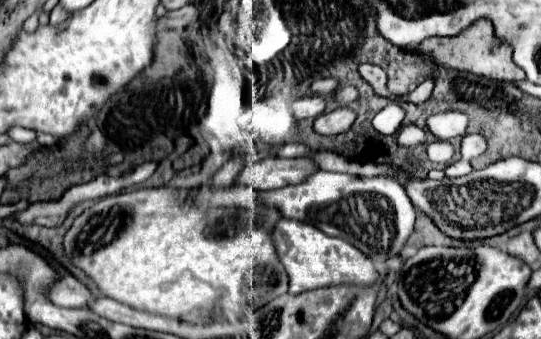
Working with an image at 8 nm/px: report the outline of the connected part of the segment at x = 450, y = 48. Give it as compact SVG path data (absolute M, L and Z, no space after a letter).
M476 20L476 24L468 26L464 32L452 38L428 38L420 46L418 52L432 56L438 64L448 64L448 68L460 68L468 72L476 72L478 76L490 76L498 80L498 74L524 74L516 64L512 64L512 48L500 44L496 36L492 36L492 22L490 20Z

